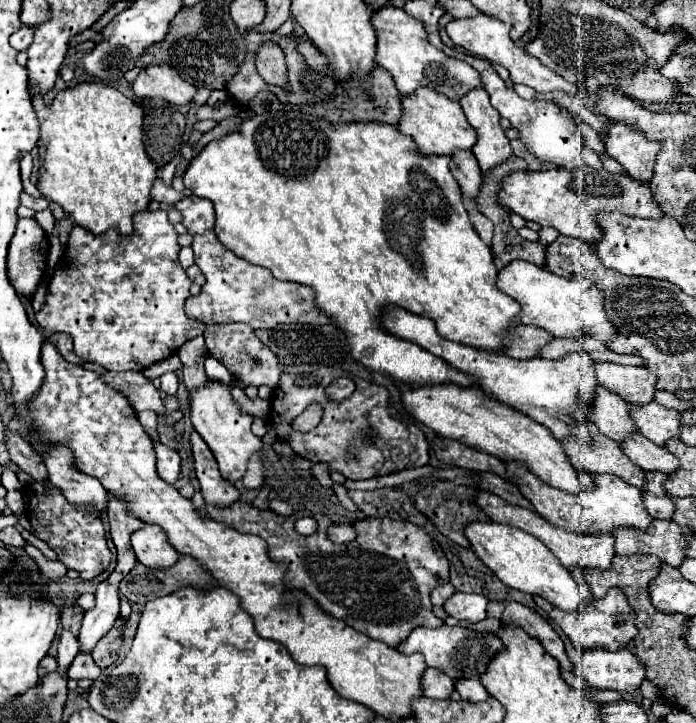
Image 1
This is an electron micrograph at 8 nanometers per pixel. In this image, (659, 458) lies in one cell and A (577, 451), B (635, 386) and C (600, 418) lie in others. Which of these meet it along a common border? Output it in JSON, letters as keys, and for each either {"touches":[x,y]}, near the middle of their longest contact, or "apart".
{"A":{"touches":[630,459]},"B":"apart","C":{"touches":[628,436]}}

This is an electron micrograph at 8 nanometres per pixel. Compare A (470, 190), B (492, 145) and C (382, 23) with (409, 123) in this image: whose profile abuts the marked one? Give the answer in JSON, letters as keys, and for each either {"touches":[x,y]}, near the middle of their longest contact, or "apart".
{"A":{"touches":[460,150]},"B":{"touches":[470,124]},"C":{"touches":[433,90]}}

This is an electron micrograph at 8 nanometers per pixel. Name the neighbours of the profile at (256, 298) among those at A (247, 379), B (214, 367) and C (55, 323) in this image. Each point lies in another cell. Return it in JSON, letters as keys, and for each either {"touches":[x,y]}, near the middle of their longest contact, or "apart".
{"A":{"touches":[233,322]},"B":"apart","C":{"touches":[191,317]}}

